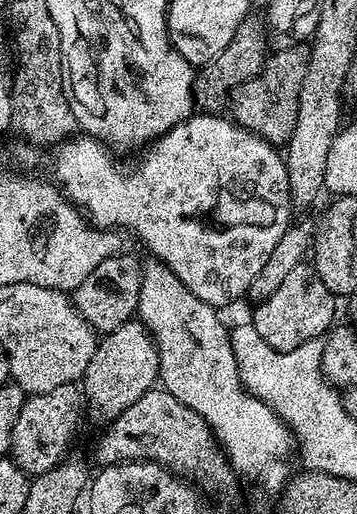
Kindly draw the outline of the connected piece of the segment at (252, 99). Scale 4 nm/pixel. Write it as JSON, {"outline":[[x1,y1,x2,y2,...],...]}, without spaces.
{"outline":[[277,50,269,54,254,78,238,85,230,96,231,118,240,127,273,145,287,144,298,117,298,93,306,73,308,55,303,50]]}

